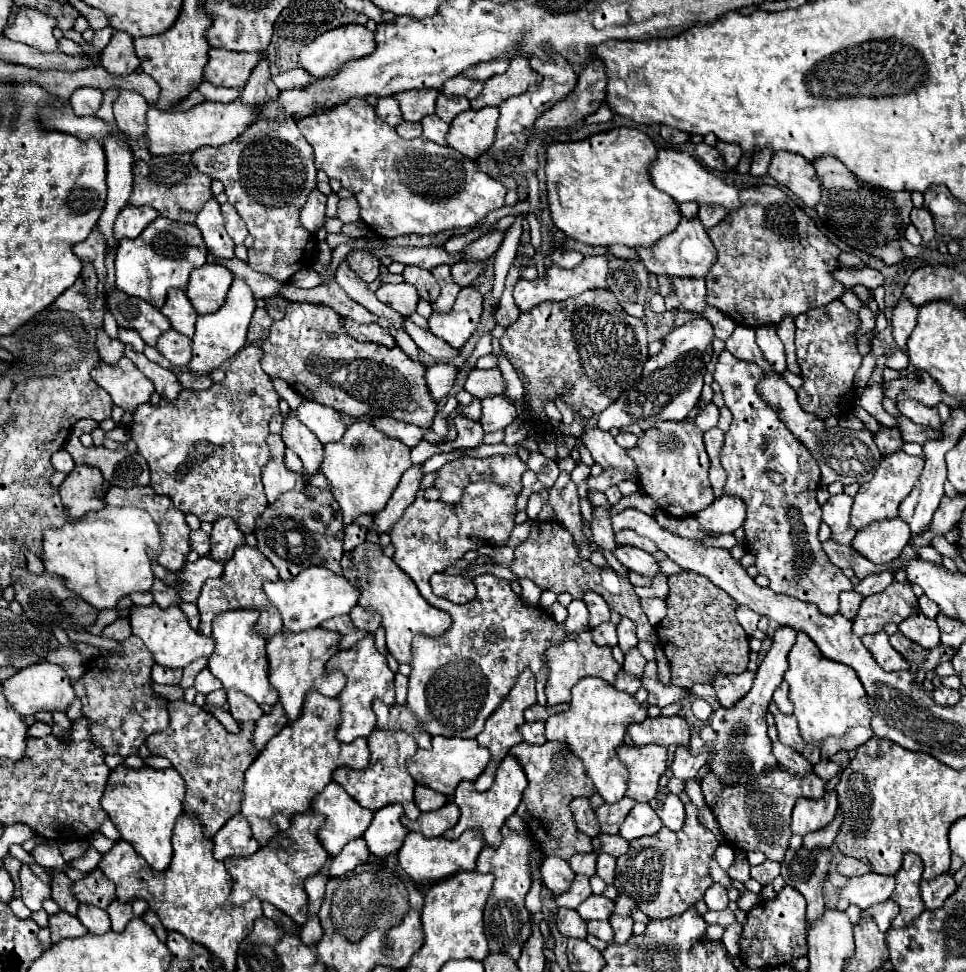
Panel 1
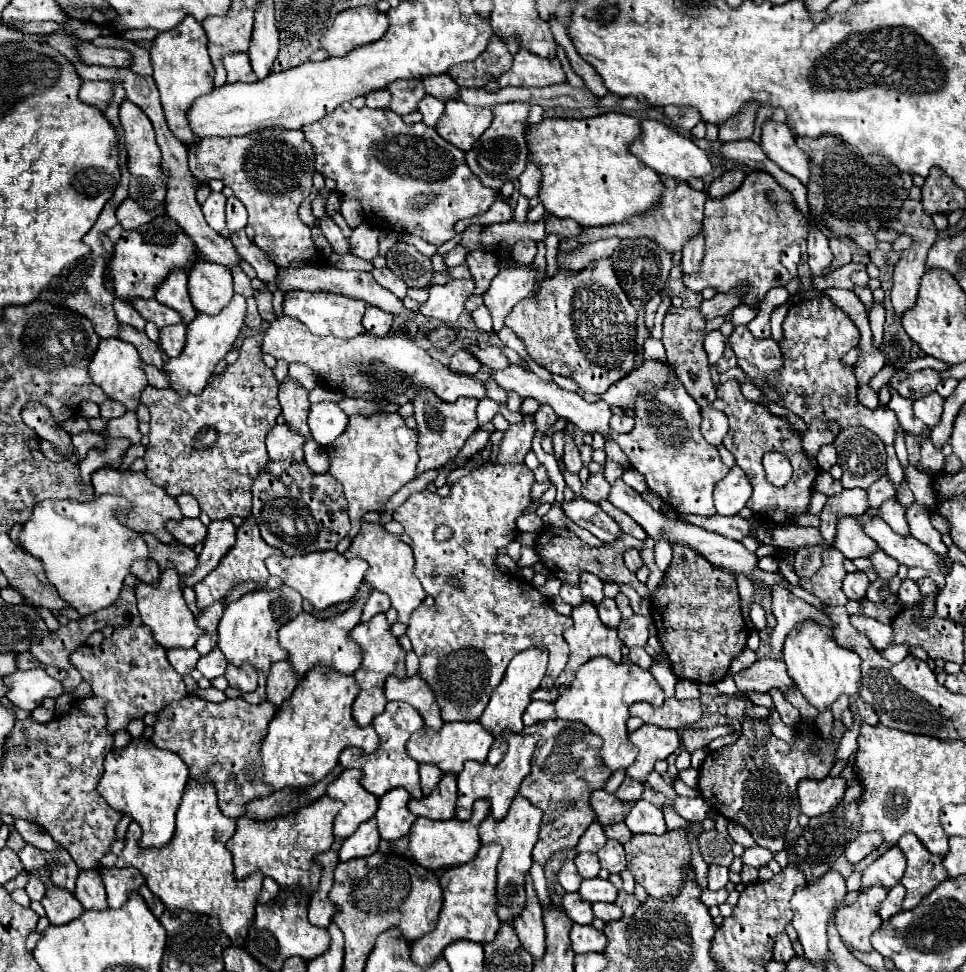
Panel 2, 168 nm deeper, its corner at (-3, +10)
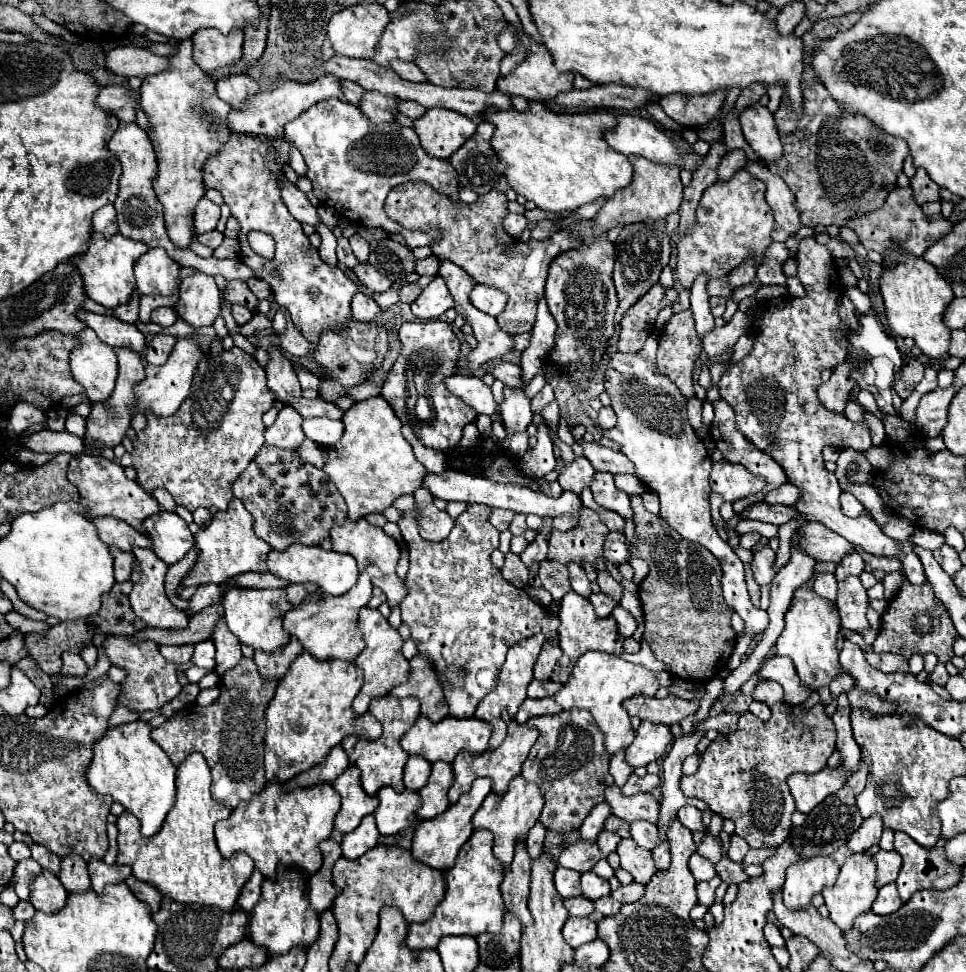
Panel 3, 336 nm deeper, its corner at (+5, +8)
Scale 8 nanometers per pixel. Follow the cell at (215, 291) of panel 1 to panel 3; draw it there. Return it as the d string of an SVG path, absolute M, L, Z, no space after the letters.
M202 272L192 274L180 284L180 300L176 304L178 316L194 328L210 326L220 314L220 290L212 276Z

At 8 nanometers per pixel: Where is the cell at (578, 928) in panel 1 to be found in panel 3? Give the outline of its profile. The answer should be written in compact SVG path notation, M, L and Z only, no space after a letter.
M578 896L578 898L568 898L564 900L564 906L566 910L570 912L570 916L590 916L594 912L594 900L588 900L584 896Z

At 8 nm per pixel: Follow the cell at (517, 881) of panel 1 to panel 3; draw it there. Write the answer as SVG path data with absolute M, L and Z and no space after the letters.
M520 774L516 778L512 778L508 792L504 796L498 796L496 792L490 792L486 796L486 800L482 802L482 806L478 808L478 812L474 814L472 822L474 828L486 828L492 830L494 834L494 856L502 862L504 868L508 868L508 864L514 858L514 846L518 838L526 838L528 830L536 824L536 820L540 818L544 806L544 796L540 792L540 788L534 782L526 782Z

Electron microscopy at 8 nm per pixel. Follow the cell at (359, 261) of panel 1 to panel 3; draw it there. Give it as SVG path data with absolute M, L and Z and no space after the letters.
M354 234L350 238L350 244L352 244L352 252L358 258L358 262L368 262L368 242L364 238L360 238L358 234Z

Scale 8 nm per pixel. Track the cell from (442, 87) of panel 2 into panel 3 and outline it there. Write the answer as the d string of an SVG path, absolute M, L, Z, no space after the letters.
M394 60L394 62L390 62L390 68L400 78L404 78L404 80L410 80L410 82L426 82L422 70L418 70L418 66L412 64L412 62L398 62L398 60Z

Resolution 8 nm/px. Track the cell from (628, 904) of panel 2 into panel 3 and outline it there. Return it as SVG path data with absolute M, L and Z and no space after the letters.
M632 882L632 884L628 884L628 886L620 886L618 890L612 892L612 896L614 896L616 900L624 902L624 904L636 902L638 898L642 898L642 894L644 894L644 884L640 884L640 882Z

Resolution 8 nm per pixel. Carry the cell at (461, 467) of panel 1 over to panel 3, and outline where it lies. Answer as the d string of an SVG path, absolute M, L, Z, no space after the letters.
M504 386L504 398L500 404L500 414L506 426L508 434L526 430L526 426L532 420L532 408L530 408L530 398L526 398L522 388L510 388Z

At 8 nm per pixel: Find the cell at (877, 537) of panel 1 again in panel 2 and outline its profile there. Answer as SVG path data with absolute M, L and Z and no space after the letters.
M868 510L858 518L838 520L838 532L834 538L834 548L838 548L846 558L868 558L878 550L878 544L864 532L864 522L872 520L874 514Z

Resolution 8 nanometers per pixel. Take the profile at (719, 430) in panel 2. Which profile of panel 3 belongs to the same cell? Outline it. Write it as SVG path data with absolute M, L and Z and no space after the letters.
M690 398L686 408L688 408L688 420L692 428L700 428L702 426L702 402L698 398Z

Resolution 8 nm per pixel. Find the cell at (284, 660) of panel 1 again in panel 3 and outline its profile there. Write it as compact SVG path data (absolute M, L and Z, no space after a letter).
M368 564L358 578L358 584L342 596L326 596L322 590L310 594L300 606L292 608L284 618L284 628L300 640L300 644L318 660L340 658L354 662L356 656L364 650L364 638L358 630L358 610L364 608L372 598L372 574L376 572L374 564Z

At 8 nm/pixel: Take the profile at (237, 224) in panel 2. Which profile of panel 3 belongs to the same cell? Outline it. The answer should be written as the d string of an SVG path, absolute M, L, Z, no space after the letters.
M212 230L212 232L208 232L208 234L204 234L204 236L198 236L196 238L200 244L204 244L204 246L208 246L208 248L218 248L220 244L222 244L222 240L224 240L224 236L218 232L218 230Z

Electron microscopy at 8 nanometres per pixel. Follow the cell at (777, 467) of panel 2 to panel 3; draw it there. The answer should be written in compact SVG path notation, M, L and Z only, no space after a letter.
M728 460L712 462L710 488L718 492L724 502L734 502L748 494L760 492L762 486L762 478L750 474L742 464L730 464Z

